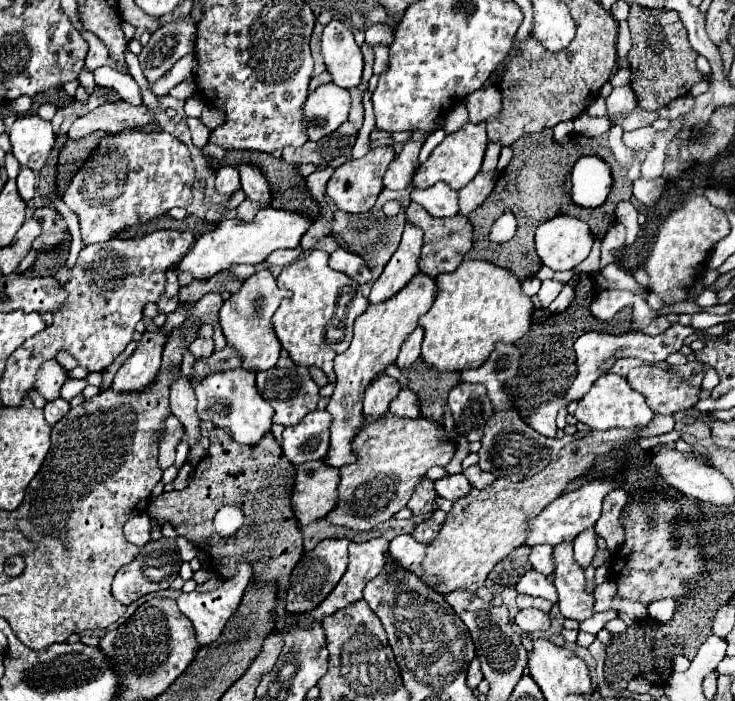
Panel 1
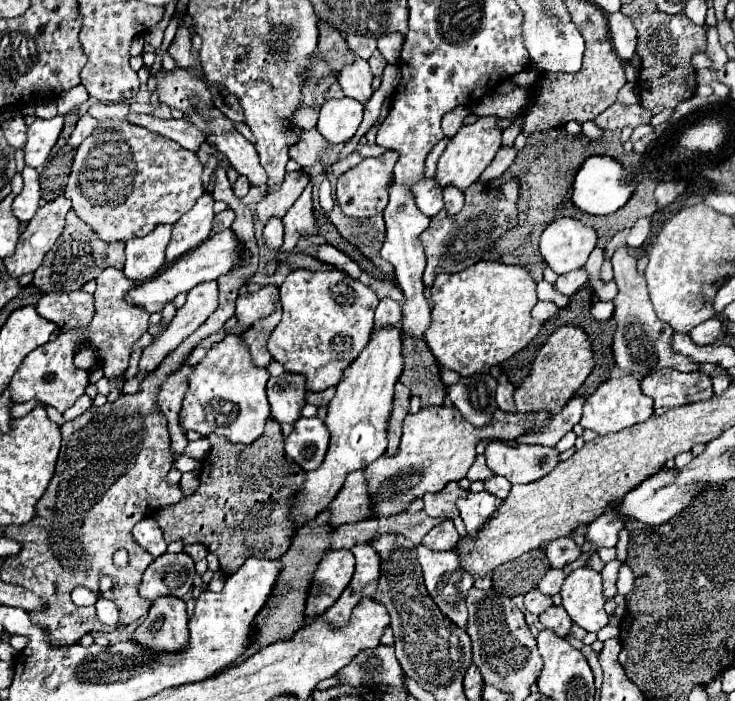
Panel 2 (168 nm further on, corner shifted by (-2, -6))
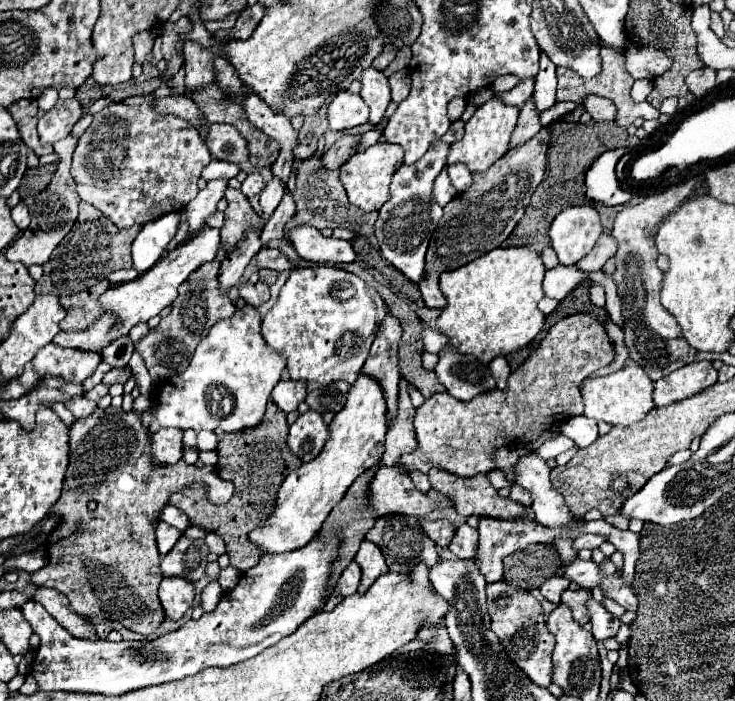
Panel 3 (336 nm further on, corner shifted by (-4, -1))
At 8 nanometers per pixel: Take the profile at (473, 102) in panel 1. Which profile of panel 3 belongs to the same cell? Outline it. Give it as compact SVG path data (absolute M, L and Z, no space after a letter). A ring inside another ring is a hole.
M458 119L458 121L454 121L454 123L450 125L450 129L442 135L442 141L448 143L448 145L452 145L454 141L458 141L458 139L462 139L462 137L464 137L464 121Z

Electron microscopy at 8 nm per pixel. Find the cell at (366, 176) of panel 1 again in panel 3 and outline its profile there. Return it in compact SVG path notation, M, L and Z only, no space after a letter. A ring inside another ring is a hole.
M376 143L368 147L364 153L352 155L342 167L340 167L340 181L348 193L348 199L352 205L360 207L362 211L378 211L388 199L390 199L390 179L396 173L396 169L402 165L404 151L400 145L392 143Z

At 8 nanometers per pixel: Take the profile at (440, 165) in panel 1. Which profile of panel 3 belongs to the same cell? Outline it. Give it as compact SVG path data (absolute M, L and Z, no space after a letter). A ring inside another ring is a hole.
M492 97L490 101L486 101L484 105L480 105L476 109L476 113L470 117L470 121L466 123L466 135L460 141L456 141L456 143L450 145L448 165L464 163L472 173L486 171L494 161L498 161L508 151L510 135L512 135L512 129L516 127L518 113L520 113L518 107L504 105L498 97Z

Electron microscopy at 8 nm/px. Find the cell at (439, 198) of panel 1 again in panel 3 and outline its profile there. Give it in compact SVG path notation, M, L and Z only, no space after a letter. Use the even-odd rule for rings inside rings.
M458 163L458 165L448 165L448 175L450 175L450 181L452 181L452 185L456 187L458 193L470 189L470 185L472 185L472 175L470 175L470 171L466 169L466 165L462 165L462 163Z

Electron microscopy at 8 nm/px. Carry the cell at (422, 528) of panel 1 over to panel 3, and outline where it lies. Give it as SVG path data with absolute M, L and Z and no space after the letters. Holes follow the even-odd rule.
M440 519L440 521L426 521L422 523L422 529L424 533L438 545L438 547L448 547L454 533L456 533L456 527L448 521L448 519Z

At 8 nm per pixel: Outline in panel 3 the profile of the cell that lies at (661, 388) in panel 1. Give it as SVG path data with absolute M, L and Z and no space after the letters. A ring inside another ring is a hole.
M696 361L672 371L668 377L654 381L654 403L658 407L692 397L716 383L716 369L710 361Z

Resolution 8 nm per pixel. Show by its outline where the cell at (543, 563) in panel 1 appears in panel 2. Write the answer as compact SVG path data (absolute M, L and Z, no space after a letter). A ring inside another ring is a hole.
M572 536L558 538L550 542L546 548L546 558L552 568L564 568L572 564L580 554L582 554L582 548L572 540Z

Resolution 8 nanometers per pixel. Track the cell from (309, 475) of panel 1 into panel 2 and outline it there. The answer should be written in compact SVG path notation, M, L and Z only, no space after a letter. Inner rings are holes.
M362 470L352 472L346 478L346 484L342 486L334 502L328 504L328 510L332 510L332 526L356 524L374 516L368 482Z

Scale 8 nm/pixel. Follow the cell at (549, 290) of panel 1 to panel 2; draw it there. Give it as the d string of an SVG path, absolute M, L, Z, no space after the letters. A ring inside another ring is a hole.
M578 268L578 270L572 270L572 272L568 272L568 274L562 274L562 276L558 276L558 280L556 280L556 290L560 290L560 292L564 292L564 294L574 294L580 286L584 286L586 282L588 282L588 278L590 278L590 274L586 272L586 268Z

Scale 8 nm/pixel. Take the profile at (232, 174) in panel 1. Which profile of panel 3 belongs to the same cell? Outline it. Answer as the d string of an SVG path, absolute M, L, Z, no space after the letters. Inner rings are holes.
M250 173L250 175L242 181L242 189L240 189L240 191L242 191L246 197L252 197L252 195L260 193L262 187L264 187L264 181L262 181L260 173Z

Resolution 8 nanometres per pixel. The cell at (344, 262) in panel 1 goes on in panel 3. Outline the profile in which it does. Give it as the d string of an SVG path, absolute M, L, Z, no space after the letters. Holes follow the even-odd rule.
M302 225L292 229L290 241L298 255L312 263L352 263L356 259L356 253L348 241L324 237L314 227Z

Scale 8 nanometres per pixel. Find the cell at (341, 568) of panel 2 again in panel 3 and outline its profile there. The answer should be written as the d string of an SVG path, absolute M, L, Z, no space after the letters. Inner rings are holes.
M350 561L350 565L342 571L336 587L332 589L332 593L330 593L330 597L324 605L324 611L332 611L344 597L354 595L358 583L360 583L360 567L358 567L356 561Z

